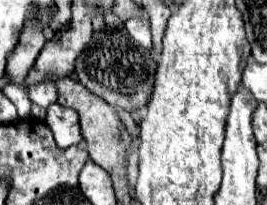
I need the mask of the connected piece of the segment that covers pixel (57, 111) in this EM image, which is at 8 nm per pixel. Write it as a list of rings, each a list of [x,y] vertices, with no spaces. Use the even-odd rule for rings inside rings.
[[[53,103],[51,107],[47,107],[45,123],[51,127],[53,137],[61,149],[79,145],[79,141],[83,139],[79,127],[79,113],[75,109],[67,109],[59,103]]]

